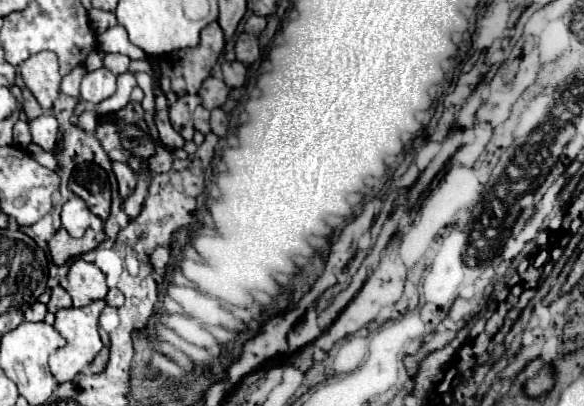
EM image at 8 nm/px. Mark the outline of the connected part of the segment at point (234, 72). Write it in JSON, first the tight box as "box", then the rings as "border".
{"box":[223,61,247,87],"border":[[[239,61],[233,63],[223,63],[223,81],[227,83],[227,87],[243,87],[245,77],[247,77],[247,69],[245,65],[241,65]]]}

